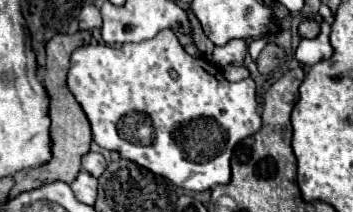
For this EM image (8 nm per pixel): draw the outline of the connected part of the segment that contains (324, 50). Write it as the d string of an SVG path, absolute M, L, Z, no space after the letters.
M323 21L321 23L321 31L319 31L317 37L311 37L311 39L305 37L305 39L301 39L301 43L299 43L297 51L295 51L295 59L301 65L311 67L311 65L315 65L315 63L331 57L333 49L329 45L329 31L331 31L329 23Z

